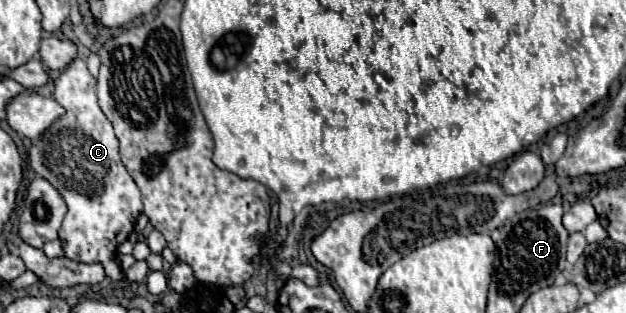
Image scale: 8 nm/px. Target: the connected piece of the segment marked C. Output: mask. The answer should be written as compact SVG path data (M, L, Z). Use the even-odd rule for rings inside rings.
M75 59L55 79L55 99L67 111L39 141L29 149L29 165L47 179L67 201L67 215L59 237L65 239L65 257L83 263L99 261L107 277L119 281L121 267L113 257L117 245L127 241L135 229L135 219L143 213L141 193L119 159L119 139L111 121L99 107L95 93L97 79L89 73L87 63Z

